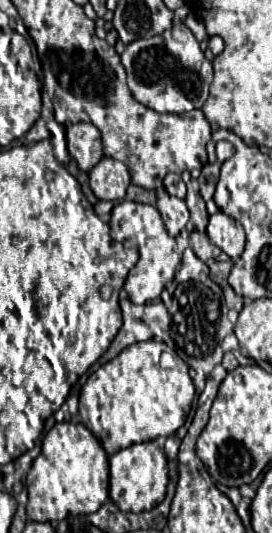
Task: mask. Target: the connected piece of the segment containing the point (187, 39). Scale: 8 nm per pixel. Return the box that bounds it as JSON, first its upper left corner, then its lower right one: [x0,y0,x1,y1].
[122,23,212,113]

